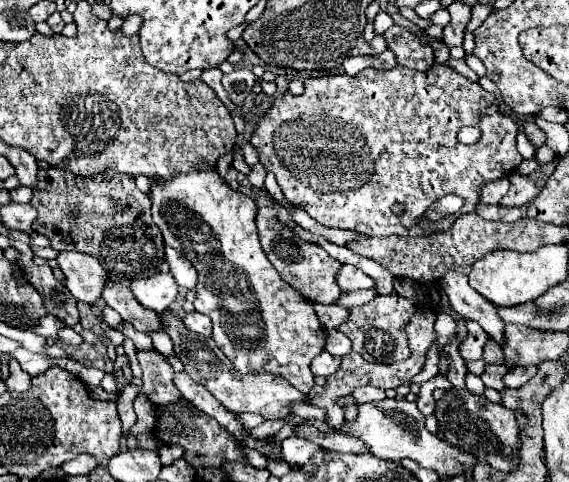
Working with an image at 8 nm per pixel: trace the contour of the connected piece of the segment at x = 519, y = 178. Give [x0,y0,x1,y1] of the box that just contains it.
[500,173,540,205]

